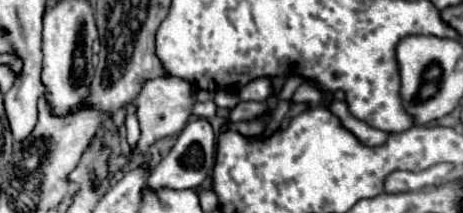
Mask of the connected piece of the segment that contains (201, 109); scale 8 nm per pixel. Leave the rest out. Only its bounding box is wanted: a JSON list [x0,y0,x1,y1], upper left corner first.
[193,100,217,118]

